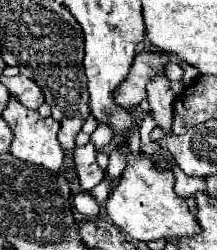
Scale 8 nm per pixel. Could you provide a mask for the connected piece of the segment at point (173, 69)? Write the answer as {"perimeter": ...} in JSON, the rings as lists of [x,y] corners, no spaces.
{"perimeter":[[[169,56],[169,64],[165,68],[167,68],[167,78],[169,80],[181,80],[183,70],[179,66],[179,58],[177,56]]]}

